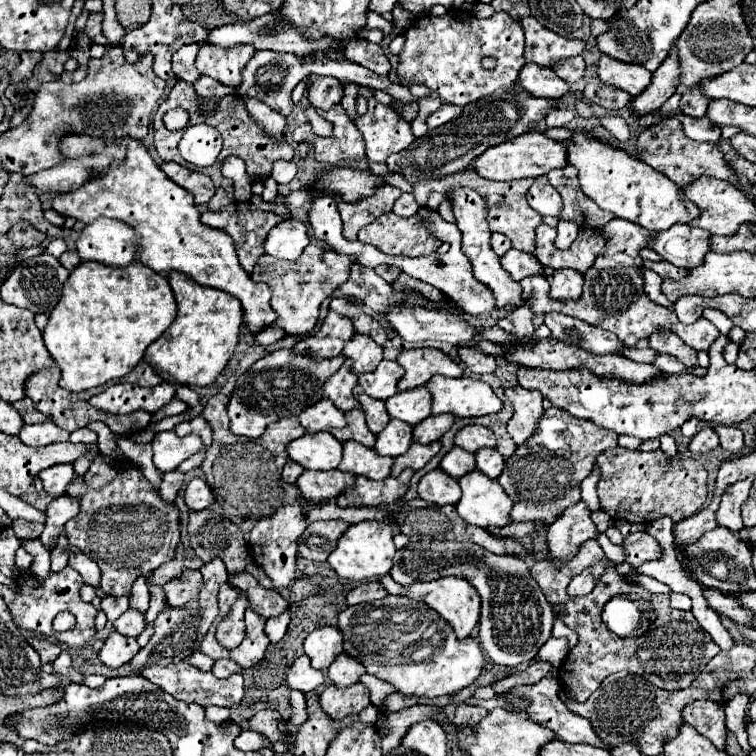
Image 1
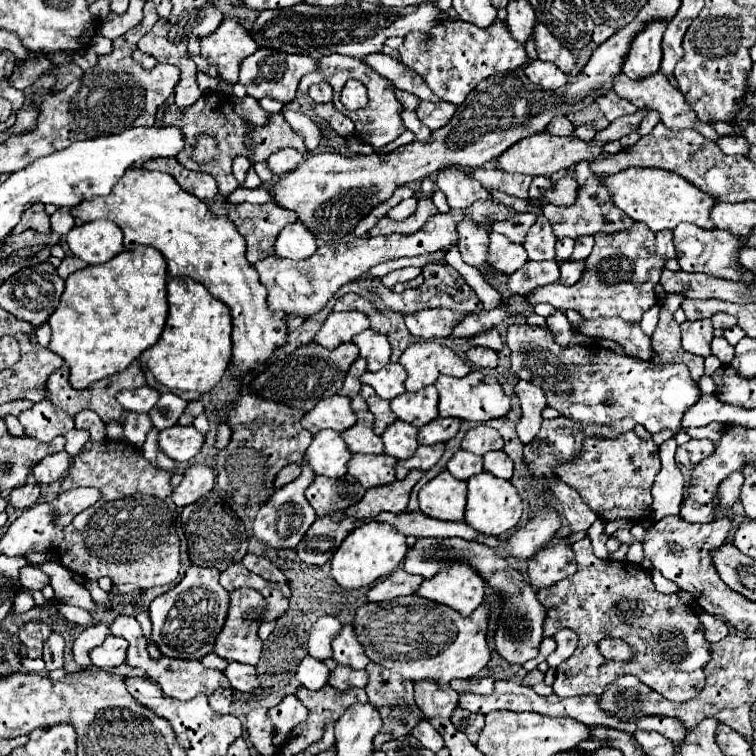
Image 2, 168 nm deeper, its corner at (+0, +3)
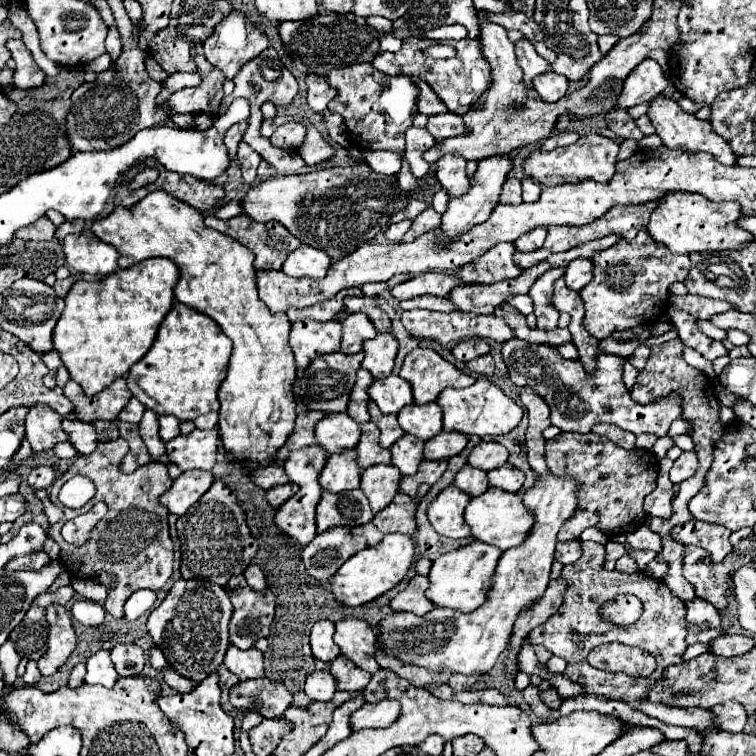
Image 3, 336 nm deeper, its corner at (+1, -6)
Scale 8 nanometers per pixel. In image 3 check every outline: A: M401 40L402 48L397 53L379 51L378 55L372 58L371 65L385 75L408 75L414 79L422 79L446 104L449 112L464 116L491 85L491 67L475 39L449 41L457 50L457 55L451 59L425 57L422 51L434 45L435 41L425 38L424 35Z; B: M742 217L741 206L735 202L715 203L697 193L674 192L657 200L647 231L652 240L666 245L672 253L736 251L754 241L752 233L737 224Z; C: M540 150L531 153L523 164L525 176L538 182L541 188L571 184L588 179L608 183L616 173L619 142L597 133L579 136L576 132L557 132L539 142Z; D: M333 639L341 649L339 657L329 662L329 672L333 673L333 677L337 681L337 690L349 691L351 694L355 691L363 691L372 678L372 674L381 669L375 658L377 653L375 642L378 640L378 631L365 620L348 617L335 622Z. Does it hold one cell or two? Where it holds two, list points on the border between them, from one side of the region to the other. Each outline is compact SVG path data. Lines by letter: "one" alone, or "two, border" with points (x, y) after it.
A: one
B: one
C: two, border (579, 136), (574, 142), (566, 146), (551, 150), (540, 150)
D: two, border (341, 654), (356, 664), (371, 674)

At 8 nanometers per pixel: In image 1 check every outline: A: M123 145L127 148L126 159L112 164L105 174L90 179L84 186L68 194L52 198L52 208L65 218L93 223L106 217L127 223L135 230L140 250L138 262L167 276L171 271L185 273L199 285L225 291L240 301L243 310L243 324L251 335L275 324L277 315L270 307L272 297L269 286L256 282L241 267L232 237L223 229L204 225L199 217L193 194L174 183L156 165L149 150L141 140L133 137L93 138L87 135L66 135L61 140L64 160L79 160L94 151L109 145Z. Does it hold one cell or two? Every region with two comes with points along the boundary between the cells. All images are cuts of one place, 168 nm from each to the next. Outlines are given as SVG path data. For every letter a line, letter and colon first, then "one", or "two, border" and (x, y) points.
A: one

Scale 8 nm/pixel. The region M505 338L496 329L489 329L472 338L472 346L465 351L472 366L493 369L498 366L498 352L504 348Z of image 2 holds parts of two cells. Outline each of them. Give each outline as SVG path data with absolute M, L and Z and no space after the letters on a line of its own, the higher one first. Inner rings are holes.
M489 329L471 340L473 345L490 348L497 353L504 348L504 341L505 338L496 329Z
M472 345L466 354L466 361L472 366L480 368L493 369L498 366L498 353L496 350L490 350L477 345Z

